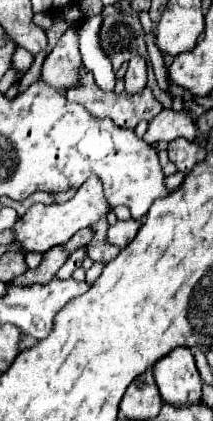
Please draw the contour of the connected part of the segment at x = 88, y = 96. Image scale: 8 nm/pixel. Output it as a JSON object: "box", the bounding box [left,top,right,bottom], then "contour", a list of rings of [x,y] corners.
{"box":[67,68,161,128],"contour":[[[87,68],[79,70],[79,80],[77,80],[77,84],[73,88],[67,90],[67,100],[81,104],[91,116],[111,118],[115,122],[115,126],[119,126],[119,128],[135,128],[137,122],[141,122],[141,120],[153,120],[161,112],[161,104],[153,98],[153,94],[151,94],[149,88],[143,88],[141,92],[131,94],[131,96],[127,92],[121,92],[121,94],[103,92],[101,88],[97,88],[97,84],[93,80],[93,74]]]}

